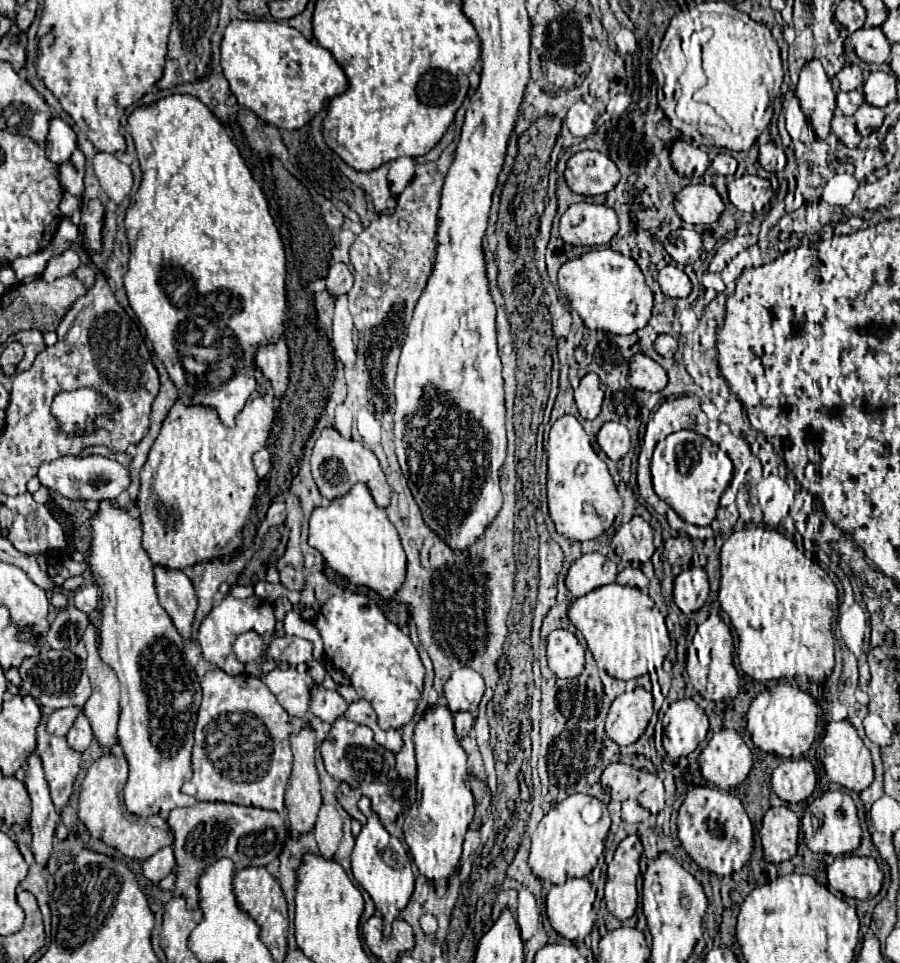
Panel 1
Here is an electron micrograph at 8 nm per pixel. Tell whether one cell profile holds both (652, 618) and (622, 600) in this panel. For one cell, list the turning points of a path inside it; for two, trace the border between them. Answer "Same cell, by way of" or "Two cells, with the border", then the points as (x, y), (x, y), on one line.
Same cell, by way of (639, 605)

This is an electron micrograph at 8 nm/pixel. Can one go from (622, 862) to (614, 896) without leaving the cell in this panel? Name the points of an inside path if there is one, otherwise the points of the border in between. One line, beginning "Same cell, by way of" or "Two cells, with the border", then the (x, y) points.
Same cell, by way of (617, 880)

